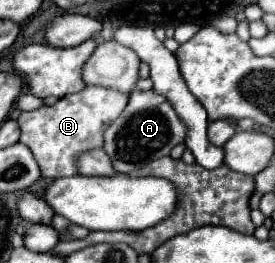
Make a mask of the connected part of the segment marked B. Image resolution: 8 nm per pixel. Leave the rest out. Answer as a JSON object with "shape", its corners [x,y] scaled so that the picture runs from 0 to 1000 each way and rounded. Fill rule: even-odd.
{"shape":[[[320,323],[291,354],[262,354],[225,369],[196,399],[160,399],[131,422],[80,430],[65,445],[80,513],[73,544],[102,551],[145,627],[153,673],[247,673],[276,665],[276,605],[291,582],[371,559],[378,490],[444,430],[465,392],[465,354],[436,354],[422,338],[385,338],[364,323]]]}

